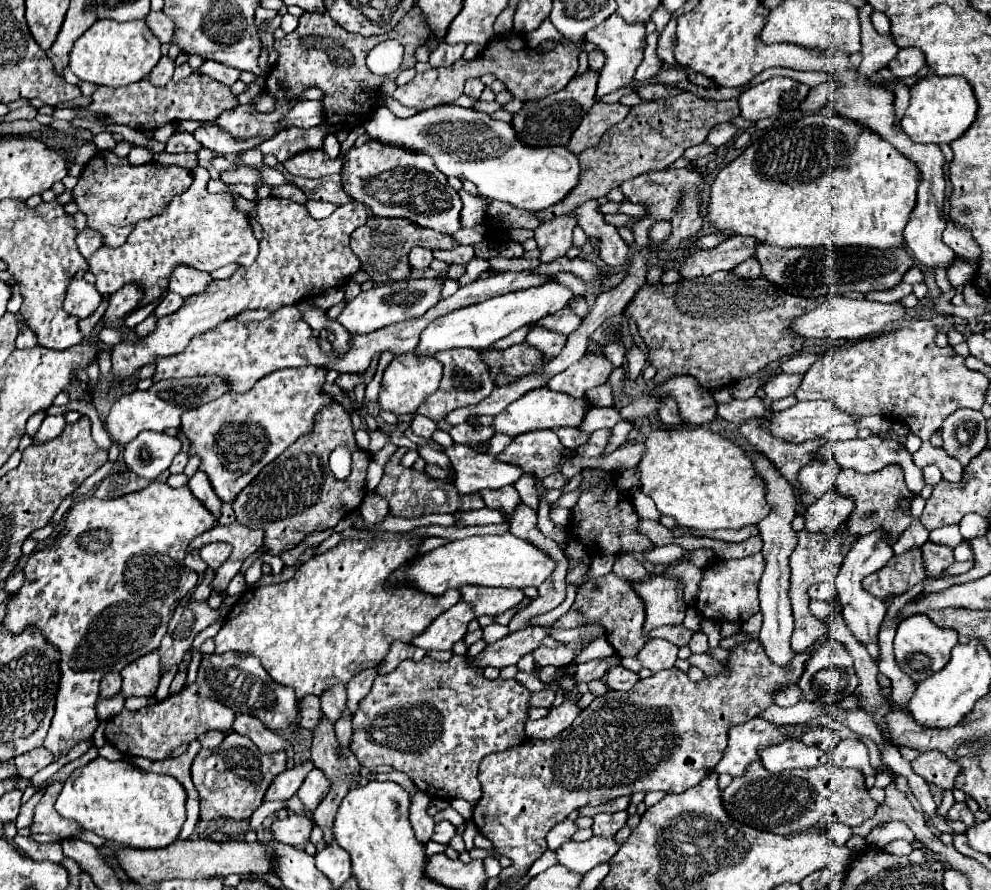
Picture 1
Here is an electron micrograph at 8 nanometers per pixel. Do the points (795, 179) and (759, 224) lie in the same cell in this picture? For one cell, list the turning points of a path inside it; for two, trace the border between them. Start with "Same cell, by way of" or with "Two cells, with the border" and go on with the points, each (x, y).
Same cell, by way of (795, 197)

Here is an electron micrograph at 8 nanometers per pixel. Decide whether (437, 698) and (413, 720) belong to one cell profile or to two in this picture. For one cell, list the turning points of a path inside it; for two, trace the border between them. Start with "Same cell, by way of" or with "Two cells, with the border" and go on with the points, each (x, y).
Same cell, by way of (426, 712)

